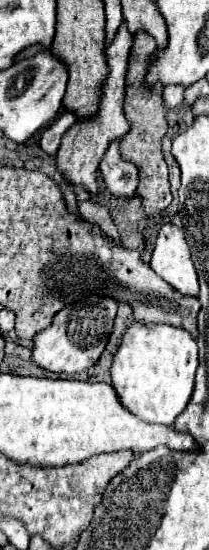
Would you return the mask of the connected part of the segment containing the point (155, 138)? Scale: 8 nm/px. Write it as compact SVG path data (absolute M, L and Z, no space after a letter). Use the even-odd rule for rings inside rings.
M137 31L133 35L133 45L131 45L129 65L127 65L127 75L125 75L125 105L123 105L125 117L131 125L131 129L119 139L121 157L139 169L137 193L141 195L143 209L149 217L159 215L171 203L167 163L161 155L161 139L167 133L165 109L161 105L161 91L153 91L153 95L149 95L149 91L145 91L145 63L149 63L149 55L155 49L157 49L155 39L149 37L145 31Z

